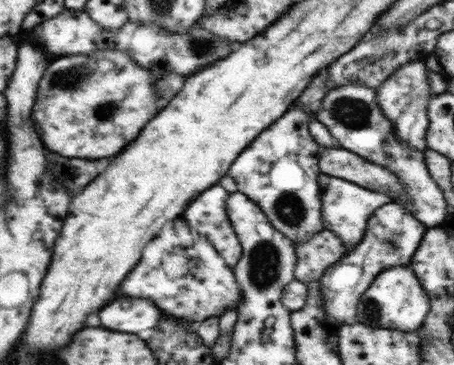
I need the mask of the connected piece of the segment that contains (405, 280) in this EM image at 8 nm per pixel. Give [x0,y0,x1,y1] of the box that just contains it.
[356,266,431,332]

